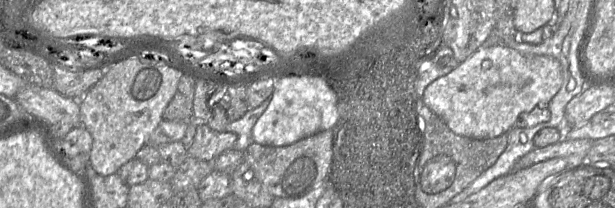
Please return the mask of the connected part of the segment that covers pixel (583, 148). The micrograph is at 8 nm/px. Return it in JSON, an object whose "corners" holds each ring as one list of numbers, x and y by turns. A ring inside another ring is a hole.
{"corners":[[561,139,559,142,542,148,534,148,521,157,512,171,528,168,536,163,552,158,562,157,568,161,568,167,581,160,586,160,592,142,589,139]]}

